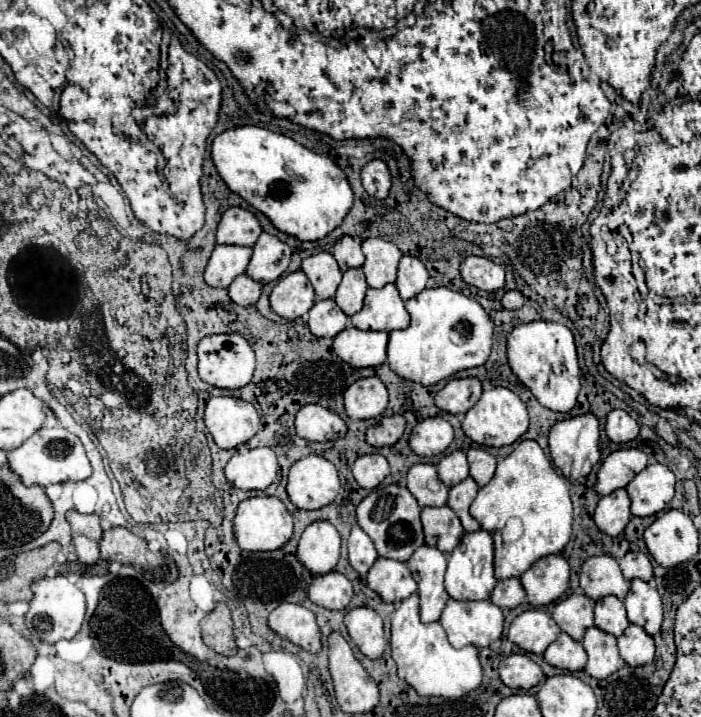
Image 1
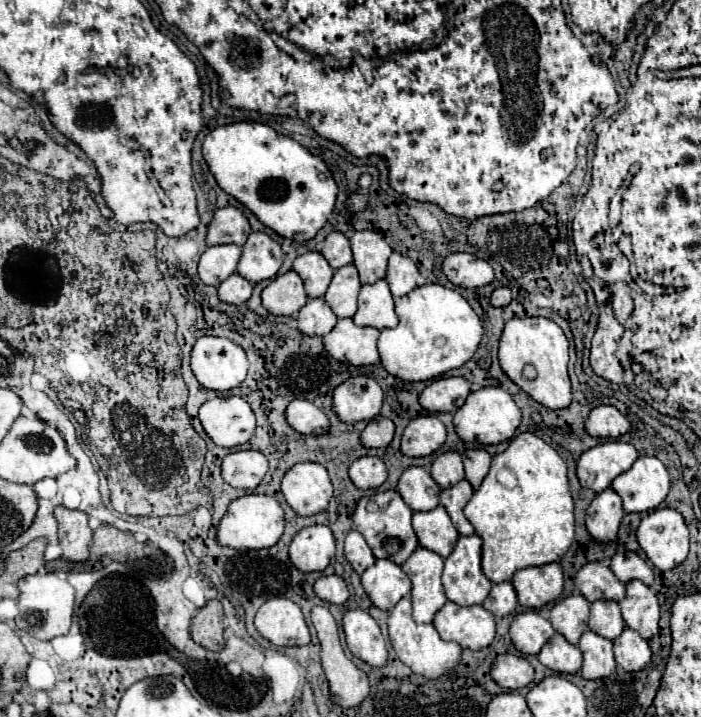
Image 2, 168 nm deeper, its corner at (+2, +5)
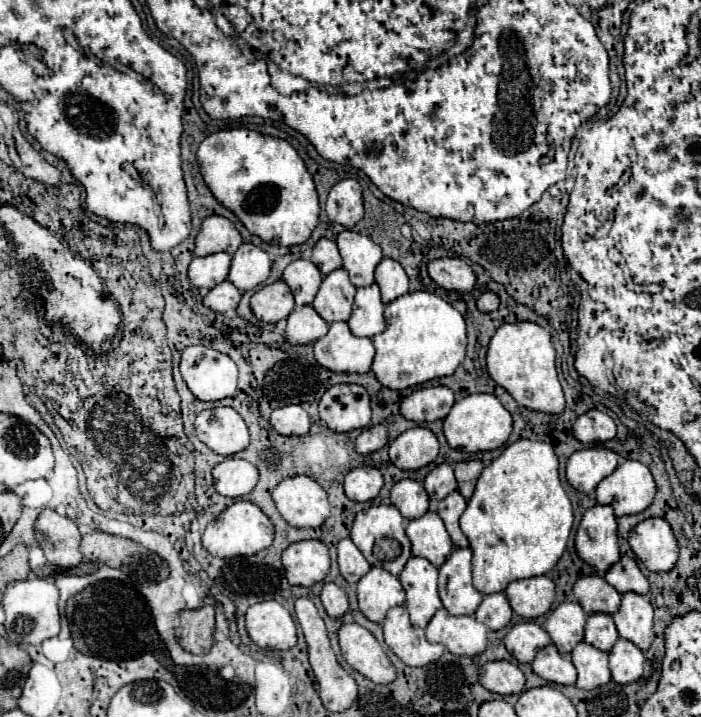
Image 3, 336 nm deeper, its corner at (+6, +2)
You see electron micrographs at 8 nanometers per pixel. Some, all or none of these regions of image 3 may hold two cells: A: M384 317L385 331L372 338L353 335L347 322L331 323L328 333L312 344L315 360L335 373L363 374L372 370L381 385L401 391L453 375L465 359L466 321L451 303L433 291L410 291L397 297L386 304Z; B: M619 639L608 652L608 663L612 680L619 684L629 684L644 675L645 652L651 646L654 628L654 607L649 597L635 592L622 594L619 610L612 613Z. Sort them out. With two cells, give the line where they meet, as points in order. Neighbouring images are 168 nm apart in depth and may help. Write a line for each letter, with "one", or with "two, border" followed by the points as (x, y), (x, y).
A: two, border (372, 338), (375, 353), (372, 358), (371, 369)
B: two, border (619, 638), (628, 638), (644, 652)

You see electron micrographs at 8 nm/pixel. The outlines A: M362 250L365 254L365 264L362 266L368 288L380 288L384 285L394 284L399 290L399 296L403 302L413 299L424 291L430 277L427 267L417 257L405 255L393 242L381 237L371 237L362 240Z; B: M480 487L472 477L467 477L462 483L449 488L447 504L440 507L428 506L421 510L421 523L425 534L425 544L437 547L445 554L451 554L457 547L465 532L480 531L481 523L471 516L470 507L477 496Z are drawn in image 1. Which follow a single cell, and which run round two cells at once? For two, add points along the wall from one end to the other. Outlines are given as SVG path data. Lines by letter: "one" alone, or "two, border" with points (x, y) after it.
A: two, border (404, 254), (398, 260), (394, 284)
B: two, border (447, 504), (458, 518), (466, 531)

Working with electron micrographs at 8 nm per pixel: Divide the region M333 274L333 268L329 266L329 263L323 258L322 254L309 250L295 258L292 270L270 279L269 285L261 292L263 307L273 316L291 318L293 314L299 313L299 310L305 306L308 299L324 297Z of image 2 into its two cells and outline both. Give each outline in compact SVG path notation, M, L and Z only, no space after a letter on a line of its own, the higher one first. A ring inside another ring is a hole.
M309 250L298 256L293 262L292 269L303 280L308 299L324 297L334 271L320 252Z
M292 269L270 279L269 285L261 292L261 300L271 315L291 318L305 306L308 297L303 280Z

